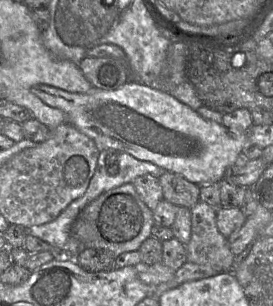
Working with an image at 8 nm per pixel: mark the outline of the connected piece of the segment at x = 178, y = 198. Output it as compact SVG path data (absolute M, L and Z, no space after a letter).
M164 171L158 180L163 190L164 200L173 205L191 209L200 201L201 185L169 171Z

